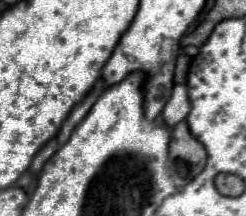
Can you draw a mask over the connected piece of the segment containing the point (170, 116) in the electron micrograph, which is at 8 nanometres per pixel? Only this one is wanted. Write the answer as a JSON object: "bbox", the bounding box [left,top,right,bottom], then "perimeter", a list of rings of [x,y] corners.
{"bbox":[162,85,190,127],"perimeter":[[[176,85],[172,91],[170,101],[162,109],[162,117],[166,125],[174,127],[178,121],[184,121],[190,113],[190,99],[188,99],[188,89],[186,85]]]}

